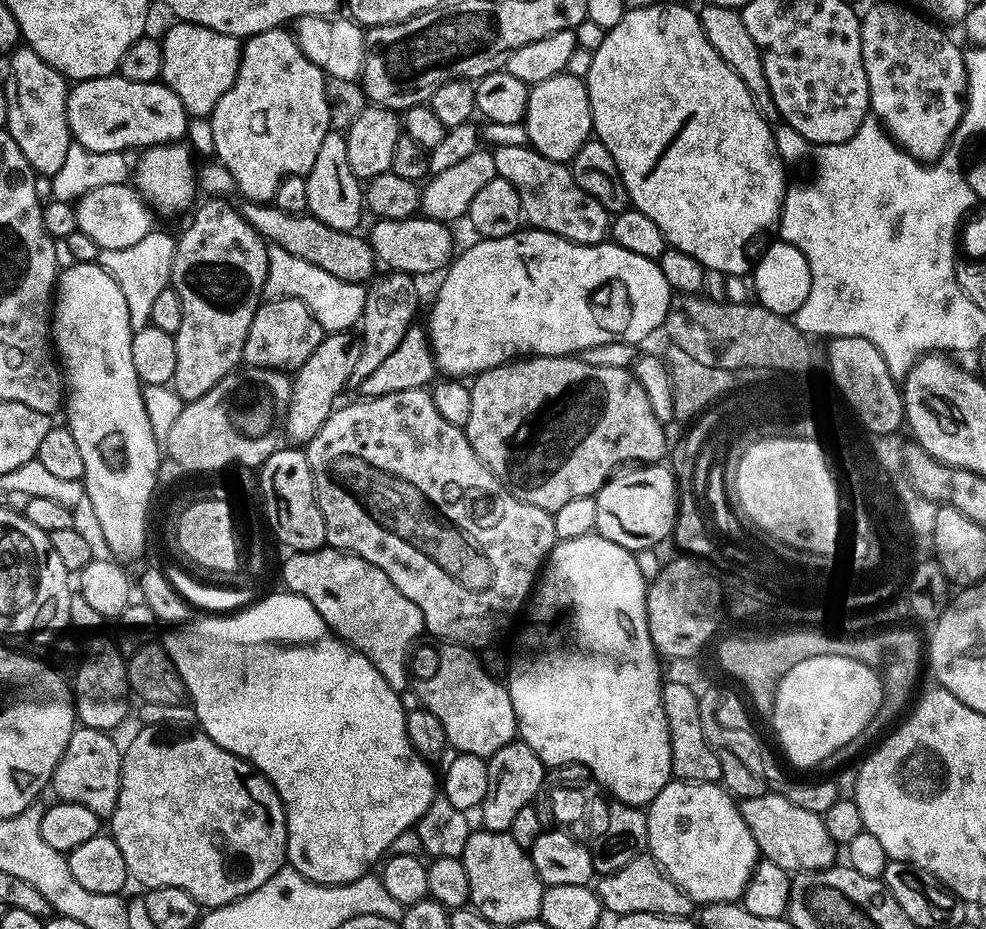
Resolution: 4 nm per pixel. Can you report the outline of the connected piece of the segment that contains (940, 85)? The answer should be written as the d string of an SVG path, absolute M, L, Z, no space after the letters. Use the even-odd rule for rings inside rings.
M872 4L862 12L862 62L866 66L871 115L883 124L884 131L903 151L909 152L921 162L931 162L938 159L953 143L964 113L968 71L964 65L962 48L940 29L943 27L927 15L909 8L903 8L900 4Z

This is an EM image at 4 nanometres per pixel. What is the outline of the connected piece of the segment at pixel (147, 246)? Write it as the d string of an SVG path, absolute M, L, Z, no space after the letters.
M153 230L142 238L142 242L134 242L134 246L126 246L122 250L103 250L99 253L98 263L118 282L118 290L122 290L122 298L126 298L126 310L130 310L130 326L133 332L149 327L150 309L154 306L158 294L169 287L172 279L172 263L177 237L167 236L164 232Z

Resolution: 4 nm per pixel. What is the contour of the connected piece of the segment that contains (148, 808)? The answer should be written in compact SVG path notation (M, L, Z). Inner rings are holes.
M144 726L139 730L141 732L129 742L128 748L126 744L122 752L118 802L110 817L110 834L118 842L118 850L122 850L122 858L126 858L129 877L135 883L137 880L144 884L145 889L178 886L178 890L186 890L186 894L193 896L208 910L220 908L223 904L233 904L235 900L241 900L243 896L258 890L258 886L274 878L274 874L285 867L288 858L288 827L284 807L272 783L253 764L218 746L218 742L214 742L202 730L173 730L168 726Z

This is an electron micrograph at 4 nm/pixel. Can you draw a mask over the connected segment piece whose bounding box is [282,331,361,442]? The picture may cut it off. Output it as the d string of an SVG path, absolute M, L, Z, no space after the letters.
M351 331L333 332L325 335L323 342L318 346L318 350L314 350L314 354L310 354L310 358L306 358L306 362L295 373L296 385L292 388L292 401L288 404L288 417L283 417L282 428L288 431L289 441L307 442L315 438L322 426L330 419L334 409L337 407L336 399L340 396L340 391L347 389L348 379L354 372L354 366L357 365L358 356L361 352L361 341L357 339Z

